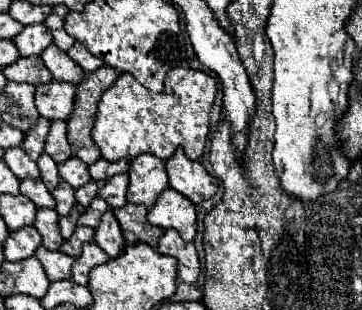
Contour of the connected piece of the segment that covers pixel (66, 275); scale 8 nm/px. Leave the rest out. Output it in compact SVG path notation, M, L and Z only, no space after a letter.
M40 245L36 249L36 257L40 259L44 271L48 273L50 281L62 281L62 279L70 279L72 275L72 265L74 265L74 257L68 257L60 251L50 251L44 249L44 245Z

